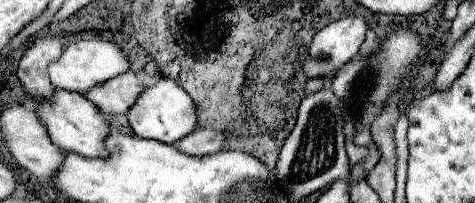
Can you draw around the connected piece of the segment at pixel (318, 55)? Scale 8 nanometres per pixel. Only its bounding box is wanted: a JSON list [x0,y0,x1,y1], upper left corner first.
[302,16,368,78]

